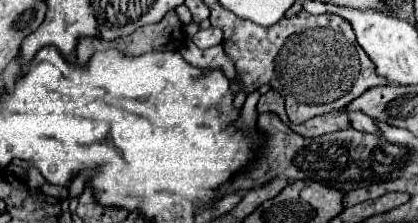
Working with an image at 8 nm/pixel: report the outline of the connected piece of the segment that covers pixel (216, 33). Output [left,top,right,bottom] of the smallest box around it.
[191,27,223,49]

